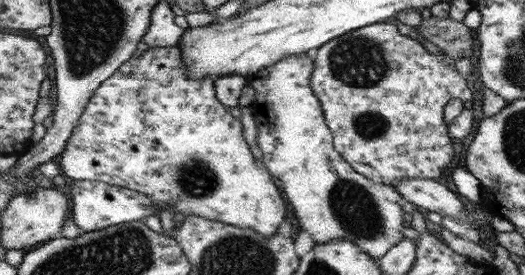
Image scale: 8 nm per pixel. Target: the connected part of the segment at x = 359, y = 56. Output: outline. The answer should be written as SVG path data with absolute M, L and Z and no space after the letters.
M381 22L370 24L370 26L363 26L361 29L350 31L343 34L341 37L334 38L328 41L325 45L314 50L313 52L314 66L313 77L310 82L314 82L313 90L318 90L318 98L322 98L321 105L326 106L325 121L330 122L330 130L334 130L333 142L338 142L338 151L348 160L358 171L363 175L373 179L374 182L382 182L388 186L396 188L400 181L407 178L428 178L438 179L442 174L442 168L450 164L450 160L454 158L454 146L452 140L448 136L446 130L446 123L444 122L445 106L452 100L452 98L459 98L460 100L473 100L472 92L468 88L468 82L465 80L454 68L452 68L452 58L440 60L438 56L432 56L420 41L412 40L411 37L402 36L398 31L398 27L388 22Z

